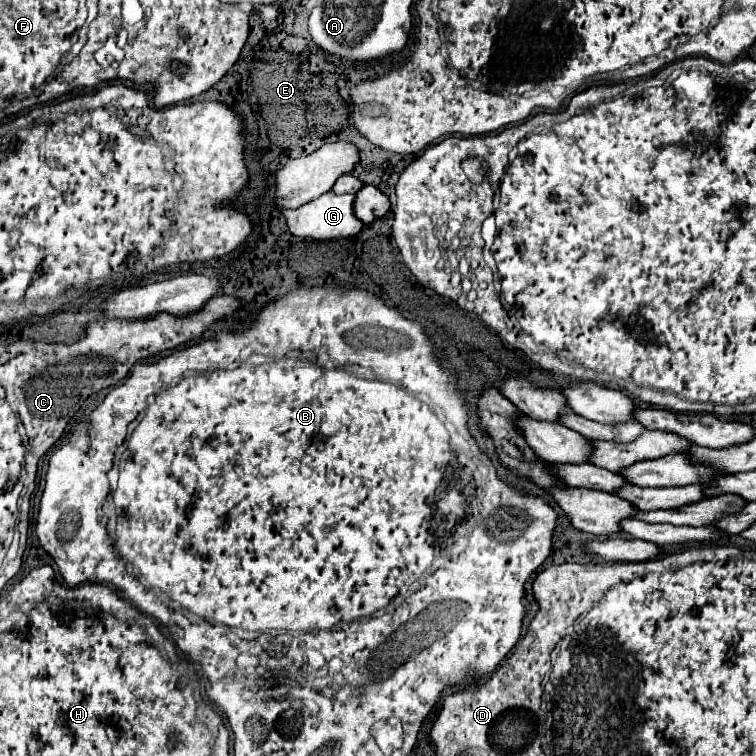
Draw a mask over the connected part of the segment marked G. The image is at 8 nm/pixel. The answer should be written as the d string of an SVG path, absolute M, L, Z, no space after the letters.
M326 191L324 195L304 203L298 209L286 209L284 213L288 231L294 237L302 239L314 239L314 241L330 241L330 239L342 239L352 237L362 229L362 221L354 215L354 195L336 195L334 191Z

